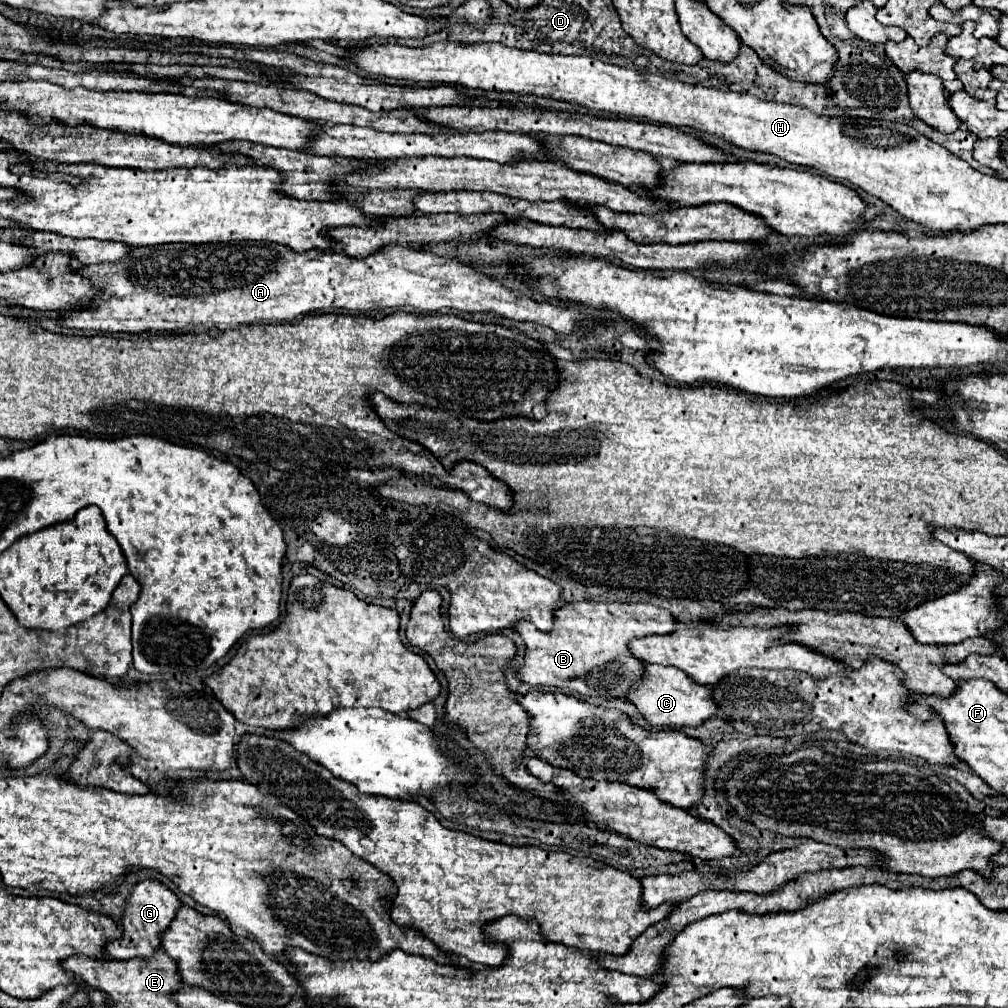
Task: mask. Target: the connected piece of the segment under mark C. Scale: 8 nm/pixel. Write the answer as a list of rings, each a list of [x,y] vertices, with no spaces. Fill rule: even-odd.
[[[646,664],[646,674],[642,674],[642,682],[626,694],[626,700],[632,702],[644,720],[652,726],[698,726],[702,720],[716,714],[718,706],[712,702],[712,690],[706,686],[700,686],[686,678],[686,674],[674,666],[662,666],[662,664]]]

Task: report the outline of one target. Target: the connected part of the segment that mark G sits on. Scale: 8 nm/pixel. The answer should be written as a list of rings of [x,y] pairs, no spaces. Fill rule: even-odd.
[[[144,880],[144,882],[136,884],[134,892],[128,900],[124,918],[122,918],[124,936],[106,946],[108,958],[114,958],[114,960],[150,958],[162,946],[160,934],[170,926],[170,922],[174,920],[180,906],[182,906],[182,902],[178,900],[178,896],[172,890],[168,890],[164,884],[160,884],[158,880]]]

